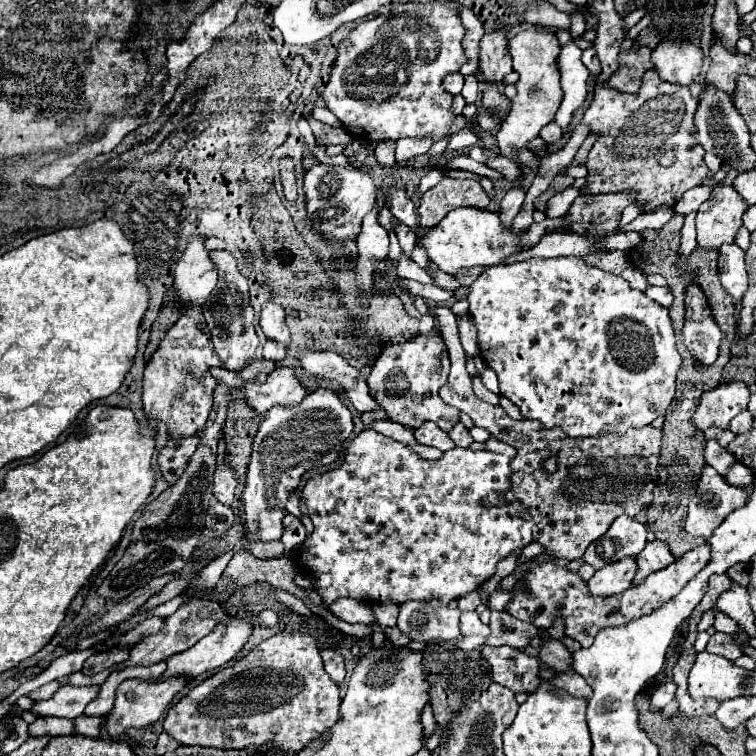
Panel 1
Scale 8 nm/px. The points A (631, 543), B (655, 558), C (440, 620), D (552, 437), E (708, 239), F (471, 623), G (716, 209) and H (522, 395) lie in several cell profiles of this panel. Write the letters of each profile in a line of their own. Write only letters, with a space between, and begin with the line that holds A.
A
B
C
D
E G
F
H

